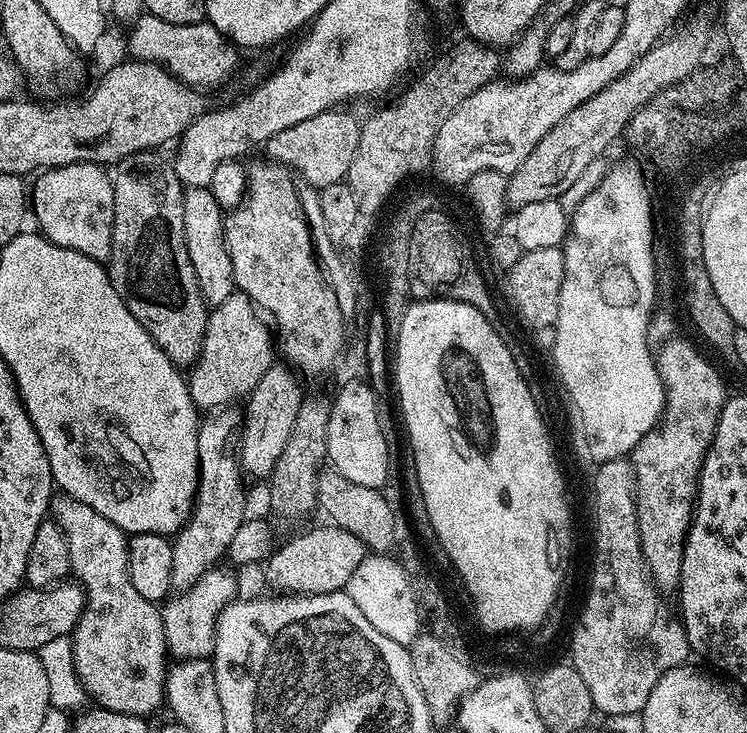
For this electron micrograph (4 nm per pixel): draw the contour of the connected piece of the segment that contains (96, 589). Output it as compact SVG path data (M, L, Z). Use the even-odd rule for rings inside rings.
M57 495L50 505L50 516L66 538L66 546L70 550L71 575L85 591L84 609L75 630L70 633L74 670L81 686L99 707L127 716L151 717L151 712L158 711L165 703L165 680L170 657L161 609L153 601L142 598L142 594L134 590L134 582L130 582L129 537L118 526L114 526L110 518L102 518L98 510L90 510L86 502L78 502L73 496Z

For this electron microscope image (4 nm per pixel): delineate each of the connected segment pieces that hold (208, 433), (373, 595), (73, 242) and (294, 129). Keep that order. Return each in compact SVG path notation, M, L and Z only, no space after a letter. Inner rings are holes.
M229 406L205 415L208 417L203 417L198 430L200 477L196 487L196 503L192 506L192 517L172 540L173 589L183 590L190 587L194 582L198 582L200 575L215 567L225 557L234 534L238 534L238 526L245 522L245 477L240 466L242 416L239 411L236 413L236 410Z
M368 554L364 561L354 570L346 589L348 596L354 598L354 606L366 614L368 621L386 638L394 638L394 642L411 646L416 637L421 635L418 596L413 591L409 573L405 572L402 564L388 554Z
M79 163L49 168L41 171L36 178L36 185L30 188L30 212L36 215L35 227L40 235L58 246L66 246L66 250L78 250L78 254L107 261L112 254L114 230L111 175L99 164Z
M348 110L323 112L314 118L306 118L306 122L298 122L298 126L290 126L290 130L282 130L268 139L267 155L281 163L293 173L304 175L303 183L317 190L341 183L350 170L350 162L354 162L354 154L358 150L361 121L355 120Z

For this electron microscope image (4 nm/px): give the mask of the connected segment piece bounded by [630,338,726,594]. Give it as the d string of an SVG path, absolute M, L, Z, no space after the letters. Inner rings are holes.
M673 338L660 345L654 356L656 369L664 387L664 415L652 431L647 432L630 453L632 470L636 474L636 517L640 531L640 549L644 566L653 584L661 593L675 593L680 587L682 554L688 531L692 525L692 513L696 502L696 488L700 485L700 467L718 426L718 418L724 409L726 393L724 380L716 368L688 340Z

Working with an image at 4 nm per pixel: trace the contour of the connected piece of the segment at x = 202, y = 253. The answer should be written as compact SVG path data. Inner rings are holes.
M189 188L184 193L182 202L182 226L186 234L186 250L198 278L204 303L215 306L226 302L230 294L237 291L234 282L234 266L230 266L230 254L226 250L224 237L225 209L218 206L214 194L207 188Z

